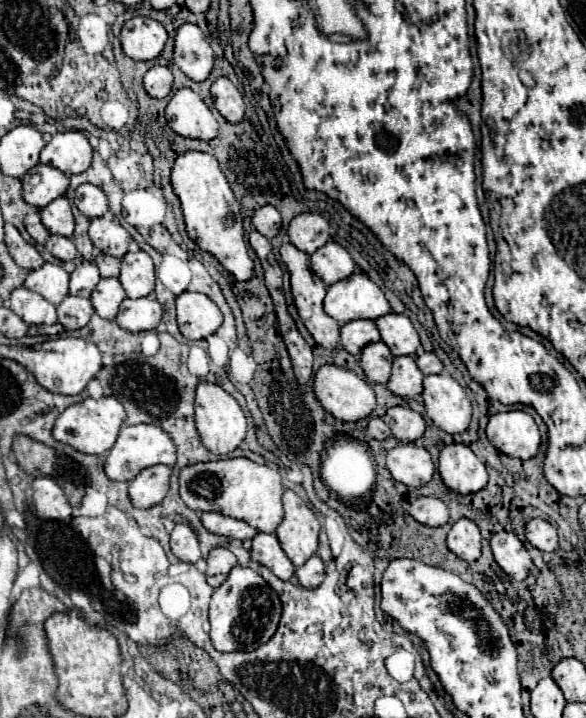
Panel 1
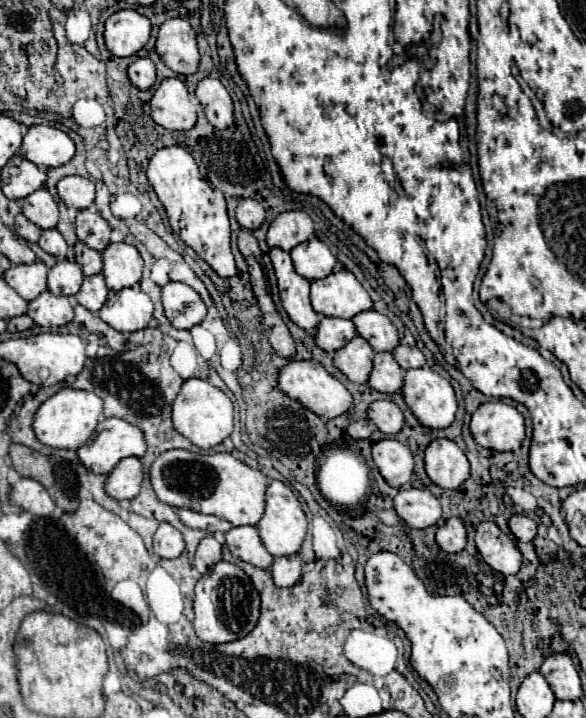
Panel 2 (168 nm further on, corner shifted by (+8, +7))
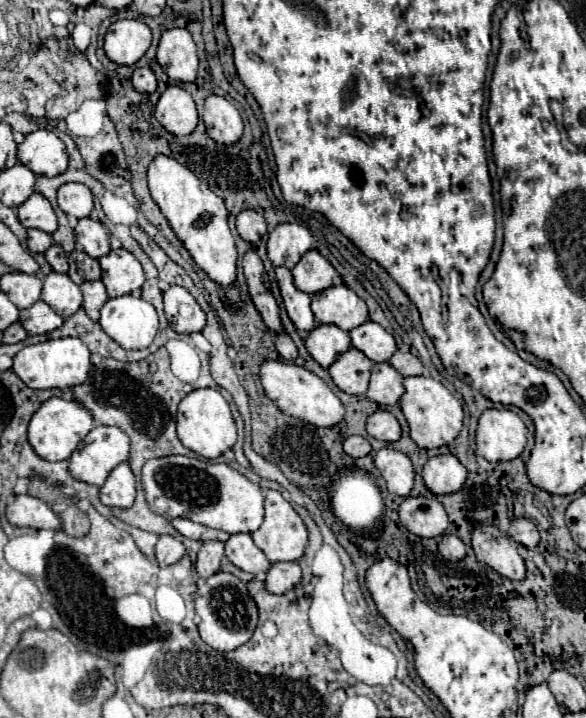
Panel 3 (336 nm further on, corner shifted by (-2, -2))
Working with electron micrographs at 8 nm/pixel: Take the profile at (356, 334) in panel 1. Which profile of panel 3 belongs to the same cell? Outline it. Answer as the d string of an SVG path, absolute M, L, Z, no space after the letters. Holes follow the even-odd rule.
M318 325L308 333L304 345L312 359L320 367L328 369L338 359L338 355L350 349L350 339L348 333L338 329L336 325Z

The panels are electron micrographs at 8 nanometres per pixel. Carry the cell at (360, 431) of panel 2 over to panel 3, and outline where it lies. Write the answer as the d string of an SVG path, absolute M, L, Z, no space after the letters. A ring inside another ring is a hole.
M346 437L346 441L344 441L344 453L350 457L364 457L370 451L372 451L372 447L364 437Z

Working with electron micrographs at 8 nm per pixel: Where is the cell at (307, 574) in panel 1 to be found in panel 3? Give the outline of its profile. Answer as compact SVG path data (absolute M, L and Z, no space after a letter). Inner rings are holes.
M296 561L292 563L274 563L268 573L266 573L266 589L270 593L284 593L284 591L290 591L294 589L298 583L300 583L300 577L302 577L302 571L300 571L300 565Z

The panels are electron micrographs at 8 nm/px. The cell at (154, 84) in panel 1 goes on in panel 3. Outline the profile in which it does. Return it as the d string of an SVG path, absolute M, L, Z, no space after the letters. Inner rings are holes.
M150 67L134 69L132 73L132 85L138 93L154 93L156 91L156 77Z

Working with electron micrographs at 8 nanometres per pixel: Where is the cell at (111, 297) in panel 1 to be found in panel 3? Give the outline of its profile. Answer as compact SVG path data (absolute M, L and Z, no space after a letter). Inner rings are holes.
M84 281L80 285L82 289L82 297L84 297L84 311L86 315L92 319L92 321L98 321L100 317L100 307L108 301L108 295L106 295L106 287L102 281Z

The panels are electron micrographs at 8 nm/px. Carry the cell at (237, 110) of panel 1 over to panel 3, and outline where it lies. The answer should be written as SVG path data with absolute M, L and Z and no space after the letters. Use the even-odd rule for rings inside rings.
M210 95L204 103L206 133L222 145L234 145L242 137L242 117L238 109L220 95Z

